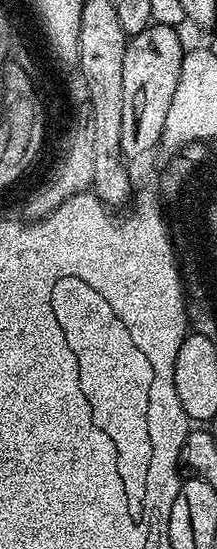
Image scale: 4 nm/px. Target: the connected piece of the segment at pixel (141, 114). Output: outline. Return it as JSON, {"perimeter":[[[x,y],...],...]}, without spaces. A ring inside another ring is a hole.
{"perimeter":[[[151,23],[140,34],[129,37],[124,50],[124,114],[120,122],[120,150],[123,157],[146,156],[154,147],[162,144],[164,118],[168,118],[168,106],[172,106],[172,94],[176,94],[176,82],[180,82],[180,66],[184,55],[178,28]]]}

